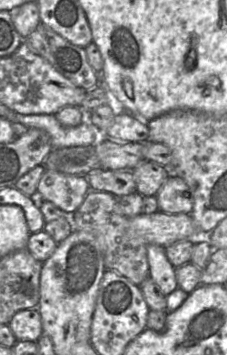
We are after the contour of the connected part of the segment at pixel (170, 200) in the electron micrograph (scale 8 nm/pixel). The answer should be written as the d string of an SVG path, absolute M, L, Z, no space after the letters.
M169 175L156 194L158 211L191 214L194 198L188 184L179 176Z

